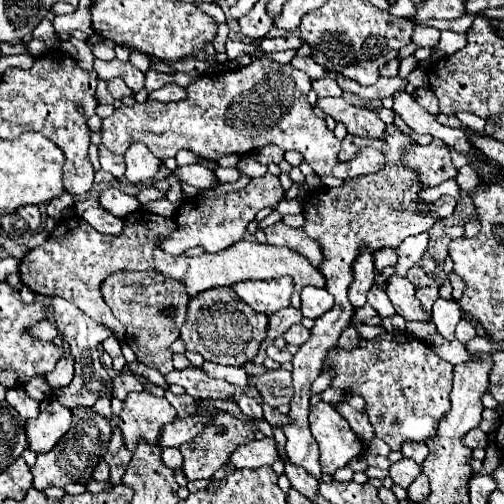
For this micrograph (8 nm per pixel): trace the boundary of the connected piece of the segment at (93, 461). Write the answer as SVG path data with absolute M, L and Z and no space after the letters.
M79 406L73 408L71 412L73 412L73 426L69 428L69 432L63 436L63 440L59 440L59 444L55 444L51 452L37 454L37 462L35 466L31 466L33 486L37 490L45 490L49 486L65 488L67 484L89 484L93 480L91 472L97 468L99 460L103 460L107 452L113 422L95 414L93 408Z

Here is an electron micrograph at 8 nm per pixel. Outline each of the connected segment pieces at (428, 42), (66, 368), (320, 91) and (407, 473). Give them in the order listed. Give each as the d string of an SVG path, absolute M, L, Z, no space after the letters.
M417 26L411 40L417 44L417 46L435 46L439 42L439 36L441 32L437 28L431 28L431 26Z
M69 354L61 356L61 360L55 366L55 370L49 372L45 376L45 380L47 380L51 390L59 390L59 388L69 386L73 382L73 358Z
M327 72L325 78L315 80L313 82L313 90L317 92L319 98L325 98L325 96L341 96L343 94L343 90L335 82L335 72Z
M403 458L403 460L399 460L397 464L391 464L391 468L389 468L389 476L391 476L391 480L395 482L395 484L399 484L401 488L409 488L411 486L411 482L419 476L419 472L421 472L421 468L413 462L413 460L409 460L409 458Z

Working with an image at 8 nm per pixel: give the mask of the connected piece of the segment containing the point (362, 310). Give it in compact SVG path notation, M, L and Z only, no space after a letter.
M366 303L365 306L362 306L355 310L355 313L352 316L350 325L357 325L359 323L362 323L362 320L365 318L374 317L377 315L378 315L377 311L368 303Z

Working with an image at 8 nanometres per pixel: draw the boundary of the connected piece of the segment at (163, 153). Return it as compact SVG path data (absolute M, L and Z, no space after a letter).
M253 60L235 72L203 74L189 86L187 96L173 104L133 104L117 108L101 124L101 142L113 154L125 154L133 142L143 142L157 158L165 160L179 150L191 150L195 156L219 160L223 156L241 156L257 148L275 144L283 150L297 150L319 176L349 178L349 168L339 162L341 140L327 128L325 118L315 116L307 100L311 80L291 64L273 60Z

